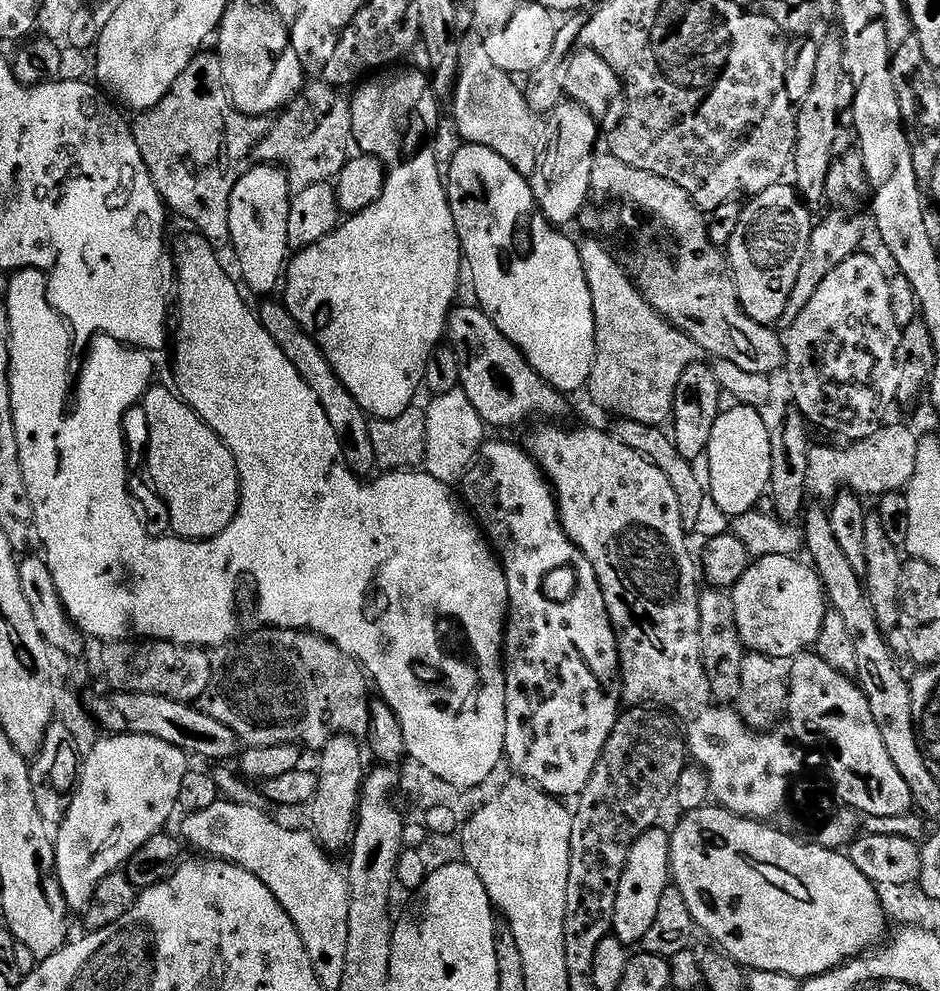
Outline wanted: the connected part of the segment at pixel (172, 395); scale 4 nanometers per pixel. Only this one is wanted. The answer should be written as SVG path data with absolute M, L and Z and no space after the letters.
M152 385L142 401L148 419L148 476L168 507L171 531L182 540L209 540L230 526L240 505L240 475L234 454L175 391Z

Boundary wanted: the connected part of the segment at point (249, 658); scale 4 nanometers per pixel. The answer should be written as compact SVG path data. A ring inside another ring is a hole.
M295 628L261 629L245 640L229 643L212 656L210 686L202 697L204 712L222 722L222 726L230 726L237 741L249 748L301 744L308 750L323 750L338 735L367 737L372 713L368 700L370 680L360 663L324 636Z

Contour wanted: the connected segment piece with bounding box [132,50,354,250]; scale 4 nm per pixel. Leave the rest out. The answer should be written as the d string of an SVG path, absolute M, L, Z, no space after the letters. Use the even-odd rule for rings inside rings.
M204 50L201 51L199 56L193 58L190 66L186 66L186 70L182 70L182 74L178 74L178 82L174 82L174 86L170 86L170 94L166 94L166 98L162 98L162 102L158 102L158 106L154 106L149 112L141 112L135 117L136 120L132 124L132 133L138 142L138 150L142 150L142 162L146 162L146 170L150 170L150 178L154 182L154 186L158 190L160 197L164 200L165 205L175 215L177 212L182 219L189 220L196 227L193 229L199 235L205 236L212 243L213 248L223 250L223 248L227 249L232 242L230 238L230 194L234 194L234 186L238 186L240 179L254 165L271 164L283 168L288 174L288 185L291 186L293 193L307 190L310 186L318 186L319 184L335 181L336 177L340 175L341 170L343 170L350 158L348 147L351 149L354 141L352 138L351 103L347 99L343 100L336 92L339 91L333 85L312 82L305 87L302 95L297 100L288 105L279 114L271 116L247 116L236 109L228 98L228 87L224 84L224 79L222 78L220 57L216 55L215 51Z

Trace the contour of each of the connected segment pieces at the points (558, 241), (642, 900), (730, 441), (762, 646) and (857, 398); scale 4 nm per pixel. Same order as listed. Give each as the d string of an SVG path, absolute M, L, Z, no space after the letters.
M461 143L461 148L452 156L452 165L446 168L446 187L448 189L448 205L454 214L454 226L460 239L460 251L463 263L466 265L466 272L472 275L472 292L476 295L475 303L502 330L502 334L520 351L530 362L530 366L536 373L561 394L576 392L587 389L588 379L594 366L596 357L596 327L594 326L594 302L590 298L590 286L586 282L586 270L582 270L582 258L577 241L571 240L568 236L563 236L563 231L557 230L553 224L542 215L538 214L536 199L532 193L532 185L529 177L523 176L506 160L501 154L486 146Z
M657 826L630 849L630 858L626 862L626 870L618 884L617 901L614 905L612 932L625 946L639 945L650 931L650 925L658 914L658 905L662 902L662 894L670 887L670 846L672 837L669 829Z
M745 404L725 407L714 422L714 434L710 434L706 461L708 478L706 488L710 496L729 518L753 511L772 483L774 440L762 420L760 409Z
M762 556L749 563L746 574L731 589L734 602L734 618L738 622L738 634L748 652L761 652L774 658L786 658L791 661L805 650L815 645L822 630L826 597L824 583L816 569L807 563L799 564L796 556Z
M857 254L846 258L842 266L830 270L830 274L822 278L822 286L818 286L814 298L806 302L806 310L802 310L787 329L784 354L794 388L793 405L813 429L821 428L853 442L870 438L889 419L888 411L894 408L898 394L898 350L902 329L894 320L889 279L889 273L884 273L883 266L872 256Z

